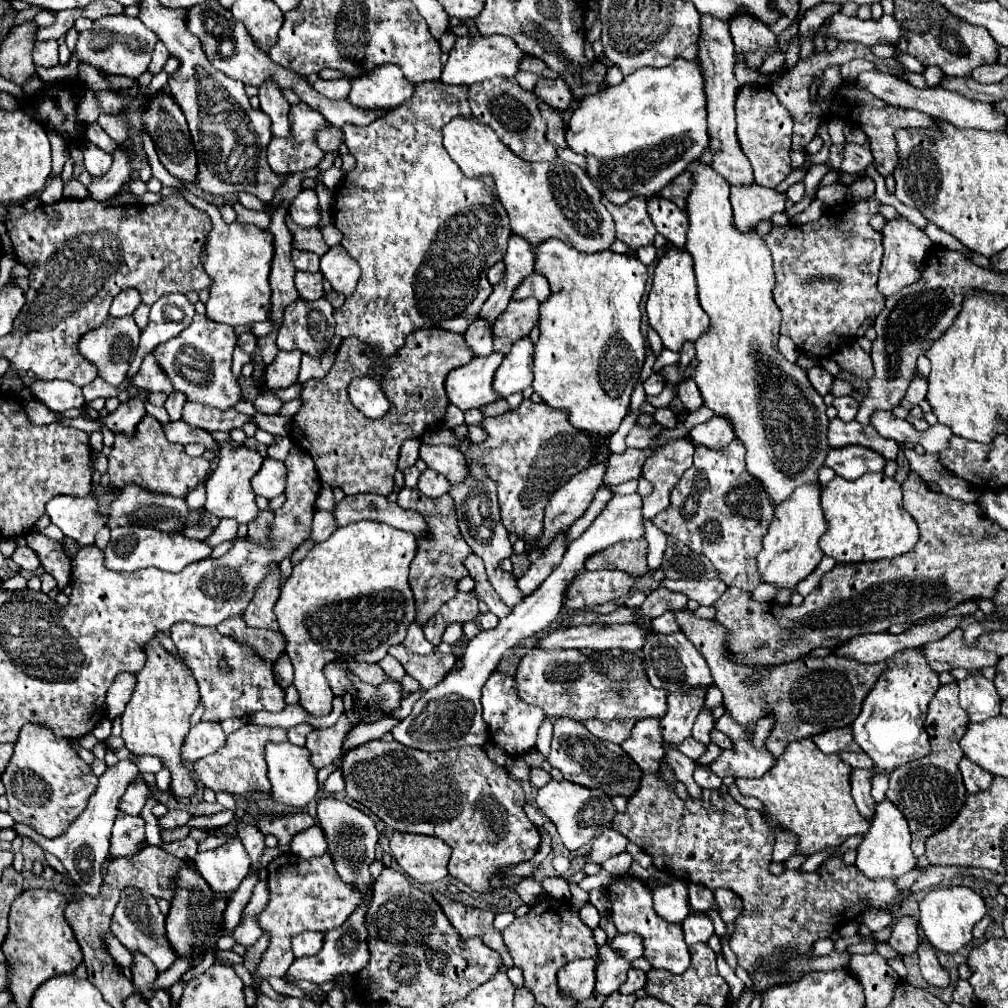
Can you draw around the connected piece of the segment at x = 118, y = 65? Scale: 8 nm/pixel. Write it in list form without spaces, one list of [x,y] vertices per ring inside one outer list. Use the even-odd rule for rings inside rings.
[[[120,14],[120,16],[102,16],[102,18],[94,20],[90,30],[80,32],[76,48],[74,48],[68,64],[56,66],[56,68],[36,66],[36,74],[44,82],[76,80],[78,78],[78,66],[80,64],[90,64],[94,68],[104,70],[106,74],[130,76],[130,78],[136,80],[140,74],[144,74],[148,70],[148,64],[150,64],[150,58],[152,58],[156,42],[158,42],[158,36],[152,30],[148,30],[138,18],[130,18],[130,16],[124,16],[124,14]]]

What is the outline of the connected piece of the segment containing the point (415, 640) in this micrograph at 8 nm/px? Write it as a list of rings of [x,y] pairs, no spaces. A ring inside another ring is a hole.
[[[412,622],[412,624],[410,624],[408,634],[406,634],[406,638],[404,638],[402,646],[404,646],[404,648],[414,650],[414,652],[416,652],[416,654],[420,654],[420,656],[428,656],[428,654],[434,650],[434,646],[432,646],[432,644],[424,638],[424,634],[422,634],[422,626],[420,626],[420,624],[416,624],[416,622]]]

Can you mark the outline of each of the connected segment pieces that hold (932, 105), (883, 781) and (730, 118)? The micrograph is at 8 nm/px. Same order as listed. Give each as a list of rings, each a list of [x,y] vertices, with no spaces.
[[[872,70],[872,72],[860,72],[860,76],[856,78],[854,86],[862,88],[862,90],[868,90],[870,94],[882,98],[884,102],[888,104],[894,104],[898,108],[914,108],[918,112],[924,112],[932,118],[940,118],[940,120],[946,120],[958,128],[978,128],[978,130],[1004,130],[1006,128],[1006,118],[1002,114],[998,114],[992,104],[988,102],[976,102],[976,100],[970,100],[966,96],[960,96],[956,92],[948,92],[940,86],[936,88],[914,88],[910,82],[894,76],[894,74],[886,74],[886,72],[878,72],[878,70]]]
[[[880,772],[874,776],[872,780],[872,794],[876,802],[882,802],[886,798],[886,788],[888,788],[888,780],[890,780],[892,772]]]
[[[700,14],[700,40],[698,40],[698,62],[702,68],[704,84],[706,84],[706,108],[708,108],[708,134],[710,134],[710,150],[712,150],[712,166],[718,174],[722,174],[728,184],[750,184],[752,166],[748,158],[742,154],[736,136],[736,114],[734,100],[738,92],[738,82],[734,78],[734,42],[730,36],[728,20],[716,18],[712,14]]]

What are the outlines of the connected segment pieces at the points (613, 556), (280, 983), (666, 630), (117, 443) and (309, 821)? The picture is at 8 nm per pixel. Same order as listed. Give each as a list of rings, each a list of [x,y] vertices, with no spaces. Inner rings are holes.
[[[646,538],[640,540],[630,540],[630,542],[618,542],[612,544],[606,550],[600,550],[592,556],[586,558],[586,570],[626,570],[630,574],[636,576],[644,576],[648,574],[648,566],[646,566],[646,554],[648,554],[648,542]]]
[[[271,977],[268,982],[280,994],[296,998],[306,998],[306,994],[301,989],[293,984],[288,984],[283,978]]]
[[[668,610],[662,616],[654,618],[652,624],[654,624],[654,630],[662,632],[662,634],[674,634],[674,632],[680,630],[680,626],[676,622],[676,612],[672,612],[672,610]]]
[[[146,414],[132,436],[126,436],[122,432],[116,434],[112,454],[110,454],[110,484],[112,486],[126,486],[126,484],[138,484],[142,488],[154,490],[154,492],[166,492],[174,496],[188,496],[188,492],[206,478],[208,472],[208,460],[206,458],[194,458],[184,452],[184,446],[168,442],[162,424]]]
[[[304,812],[300,814],[292,814],[292,816],[282,816],[282,818],[274,818],[274,816],[260,816],[258,820],[258,828],[264,834],[274,834],[280,840],[280,850],[288,852],[288,842],[292,840],[292,836],[296,832],[302,832],[310,826],[314,826],[316,820]]]

